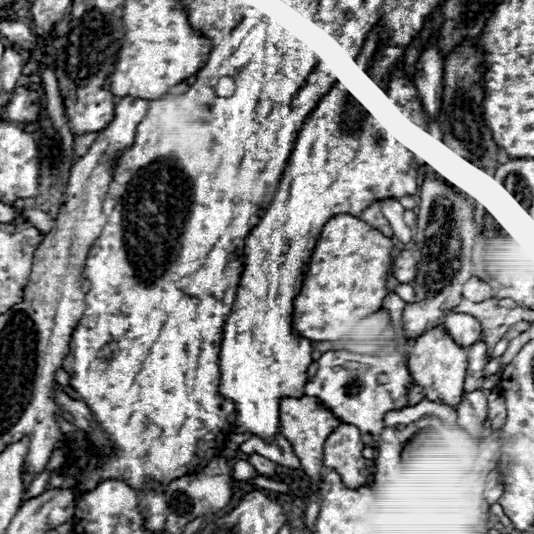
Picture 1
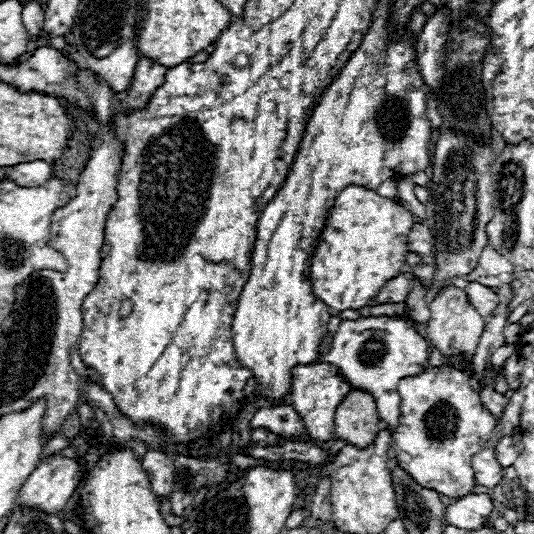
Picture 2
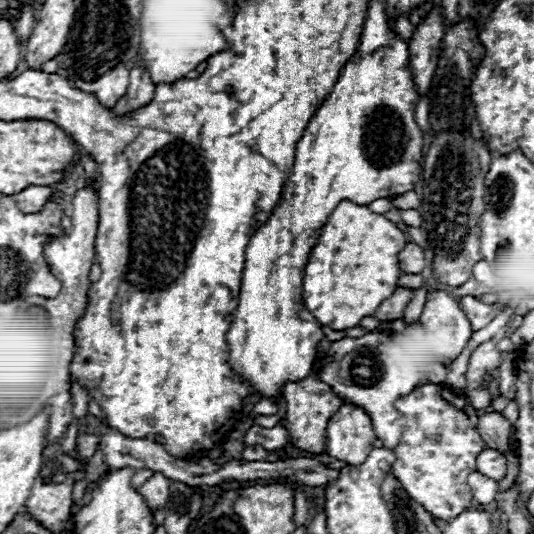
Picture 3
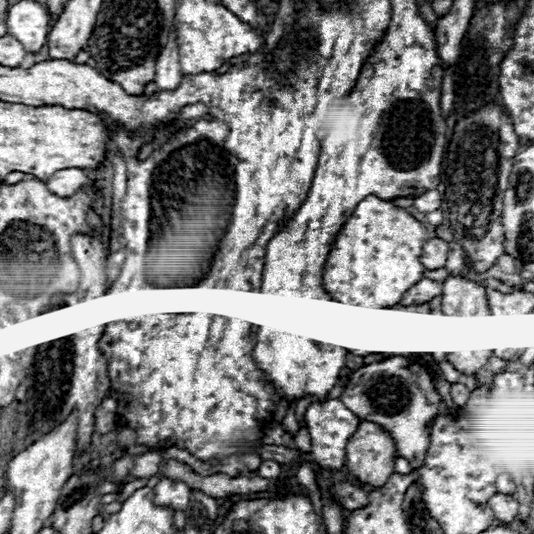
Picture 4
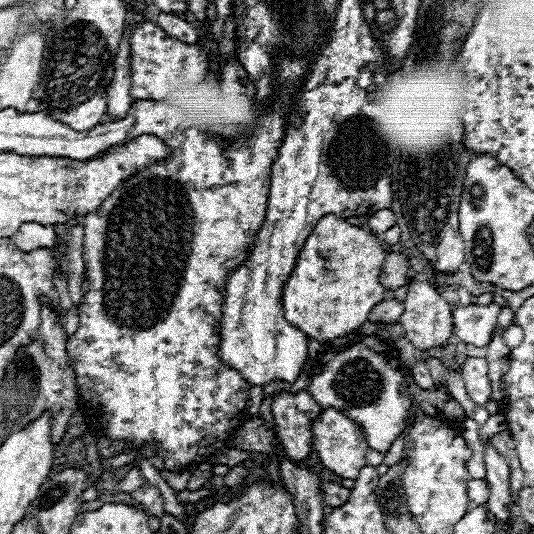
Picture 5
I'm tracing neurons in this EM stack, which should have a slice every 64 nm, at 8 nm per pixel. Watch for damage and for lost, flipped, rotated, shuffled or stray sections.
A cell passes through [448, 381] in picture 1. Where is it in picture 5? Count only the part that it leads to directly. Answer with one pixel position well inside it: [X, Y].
[427, 320]

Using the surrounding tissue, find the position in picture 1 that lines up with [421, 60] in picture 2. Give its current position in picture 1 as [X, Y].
[420, 69]

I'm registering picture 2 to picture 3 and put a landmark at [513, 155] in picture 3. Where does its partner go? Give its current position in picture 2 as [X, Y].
[522, 138]

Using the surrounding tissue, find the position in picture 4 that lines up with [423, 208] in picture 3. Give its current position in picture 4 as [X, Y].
[447, 205]

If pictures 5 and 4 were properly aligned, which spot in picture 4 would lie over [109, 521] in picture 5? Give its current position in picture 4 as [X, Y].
[134, 510]

